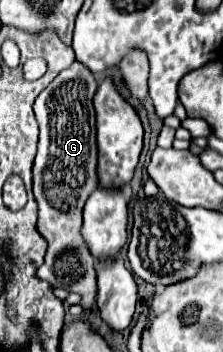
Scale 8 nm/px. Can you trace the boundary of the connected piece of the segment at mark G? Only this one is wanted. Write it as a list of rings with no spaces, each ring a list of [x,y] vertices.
[[[76,62],[62,70],[34,102],[34,114],[40,126],[38,154],[34,160],[34,198],[38,202],[38,232],[48,242],[38,276],[66,292],[80,294],[82,310],[94,308],[96,300],[94,258],[86,252],[86,244],[80,236],[84,202],[98,188],[96,118],[92,106],[96,88],[98,82],[94,82],[92,72]]]

